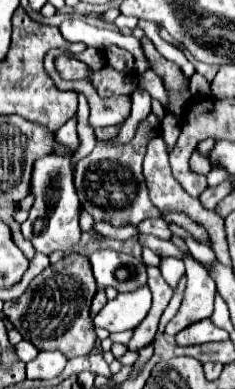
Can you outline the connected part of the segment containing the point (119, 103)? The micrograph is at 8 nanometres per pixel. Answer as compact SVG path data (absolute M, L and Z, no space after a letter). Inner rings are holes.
M57 48L50 49L44 58L44 68L47 74L53 78L55 86L59 90L75 90L85 94L89 100L89 126L95 128L105 128L105 126L119 126L127 120L127 114L131 112L131 96L115 96L115 98L99 98L97 92L93 92L91 84L87 80L77 80L77 82L65 82L55 70L54 60L62 55L63 51Z

